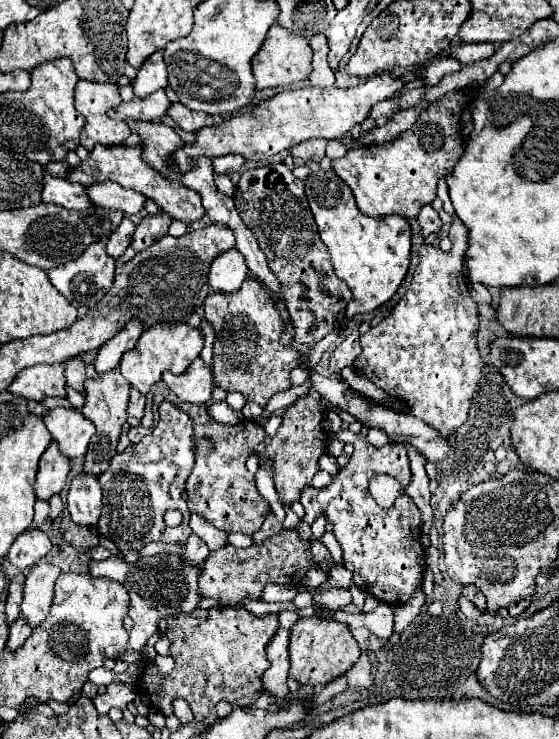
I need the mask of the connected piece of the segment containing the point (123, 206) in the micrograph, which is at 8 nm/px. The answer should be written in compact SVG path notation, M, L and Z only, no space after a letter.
M102 182L88 188L90 200L106 210L120 210L124 214L138 214L144 210L146 198L134 190L126 190L114 182Z

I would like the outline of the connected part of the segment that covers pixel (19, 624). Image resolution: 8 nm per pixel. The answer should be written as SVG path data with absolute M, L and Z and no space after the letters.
M22 616L10 626L10 636L8 636L8 650L18 650L18 646L22 646L26 642L26 638L32 634L30 626L26 626L26 622L22 622Z

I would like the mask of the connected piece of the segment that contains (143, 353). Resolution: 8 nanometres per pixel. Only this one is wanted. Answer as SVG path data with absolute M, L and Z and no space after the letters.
M178 322L174 326L152 326L142 334L138 344L122 356L120 372L140 394L148 394L150 386L154 386L162 378L164 370L182 374L200 356L202 346L204 336L198 328L192 328L186 322Z

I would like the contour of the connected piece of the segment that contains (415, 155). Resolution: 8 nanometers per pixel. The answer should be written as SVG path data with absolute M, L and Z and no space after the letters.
M476 88L454 90L454 92L444 94L440 100L430 102L428 108L418 116L418 122L414 124L414 128L402 132L390 144L376 144L376 146L370 146L370 148L356 148L356 150L350 150L344 158L332 160L332 170L350 186L350 190L354 192L356 204L364 214L368 214L368 216L402 214L404 218L414 218L414 216L418 216L418 212L424 204L432 204L432 200L436 198L438 178L450 174L454 164L464 154L462 136L458 134L458 130L452 122L456 122L456 118L460 118L460 114L466 110L466 106L470 104L470 94L472 92L476 94L478 90Z

